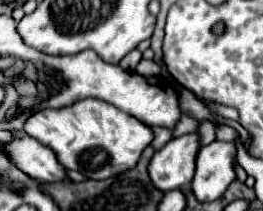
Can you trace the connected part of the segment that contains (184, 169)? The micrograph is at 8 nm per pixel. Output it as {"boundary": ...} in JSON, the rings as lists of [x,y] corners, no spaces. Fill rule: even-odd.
{"boundary":[[[196,133],[170,139],[150,159],[150,165],[148,165],[150,183],[162,191],[172,191],[188,185],[194,175],[198,149],[200,145],[198,145]]]}

